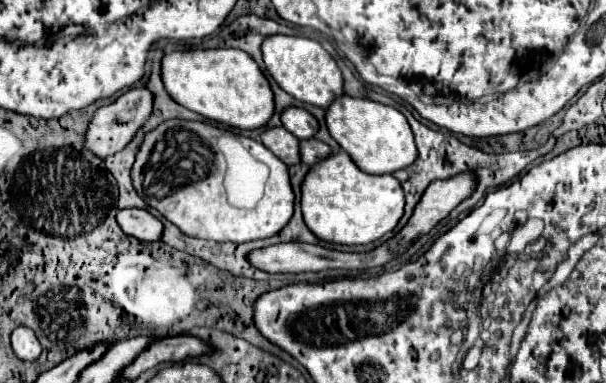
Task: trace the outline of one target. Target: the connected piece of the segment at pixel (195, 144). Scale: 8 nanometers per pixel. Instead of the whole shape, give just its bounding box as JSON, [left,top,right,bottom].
[131,120,293,244]

